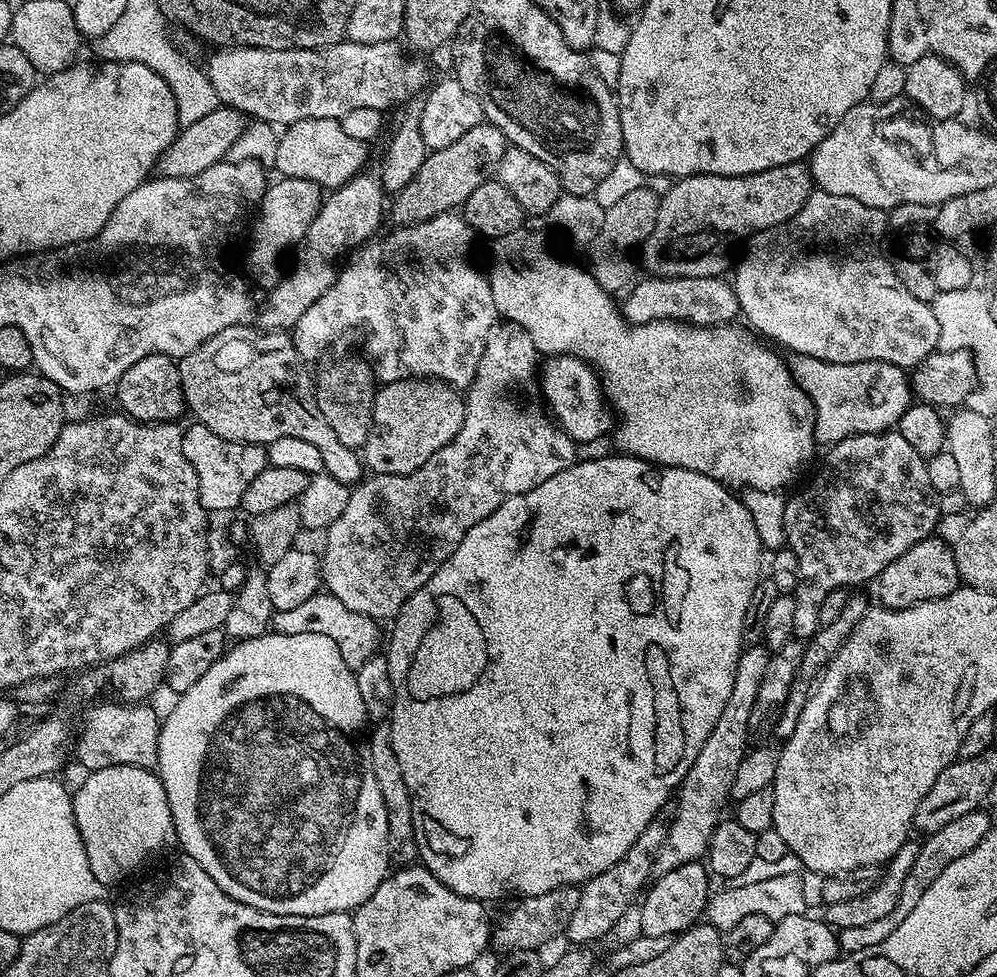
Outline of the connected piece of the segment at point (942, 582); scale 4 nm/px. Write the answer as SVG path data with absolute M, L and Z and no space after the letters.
M929 538L918 542L918 546L910 546L902 558L894 558L886 570L878 577L880 584L879 603L886 608L909 608L927 600L946 598L946 594L961 587L962 581L958 574L958 566L954 566L954 554L951 547L937 538Z

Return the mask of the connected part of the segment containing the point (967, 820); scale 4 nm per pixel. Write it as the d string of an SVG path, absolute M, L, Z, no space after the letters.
M976 812L962 814L962 818L954 818L954 822L942 826L942 830L931 833L925 839L928 841L920 844L920 853L918 858L914 858L914 866L910 866L910 874L906 874L906 883L902 886L902 898L898 898L898 904L894 906L894 910L890 910L890 914L886 914L886 918L878 918L878 922L870 922L870 926L858 926L854 930L839 930L839 951L847 954L866 950L870 946L878 946L878 942L887 938L899 926L902 918L906 918L906 914L910 914L910 910L914 910L914 906L918 906L918 901L922 899L922 894L926 894L926 890L930 890L934 878L938 878L938 874L942 874L942 870L946 870L946 866L950 866L950 862L955 862L957 858L962 858L962 854L970 854L970 850L974 850L978 839L977 818Z

